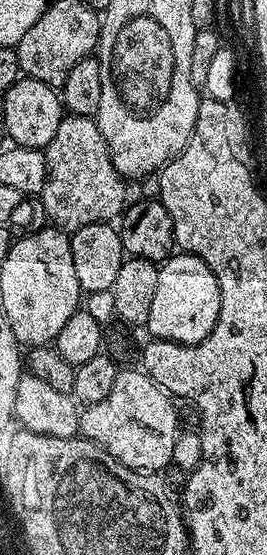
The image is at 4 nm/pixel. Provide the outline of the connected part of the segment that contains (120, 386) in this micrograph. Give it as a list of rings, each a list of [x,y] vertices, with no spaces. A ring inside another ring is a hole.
[[[132,366],[117,371],[114,387],[102,402],[87,405],[80,412],[79,435],[106,450],[127,468],[149,474],[159,473],[159,468],[169,467],[174,454],[176,408],[173,397],[143,370],[135,372]],[[125,371],[125,372],[124,372]]]

